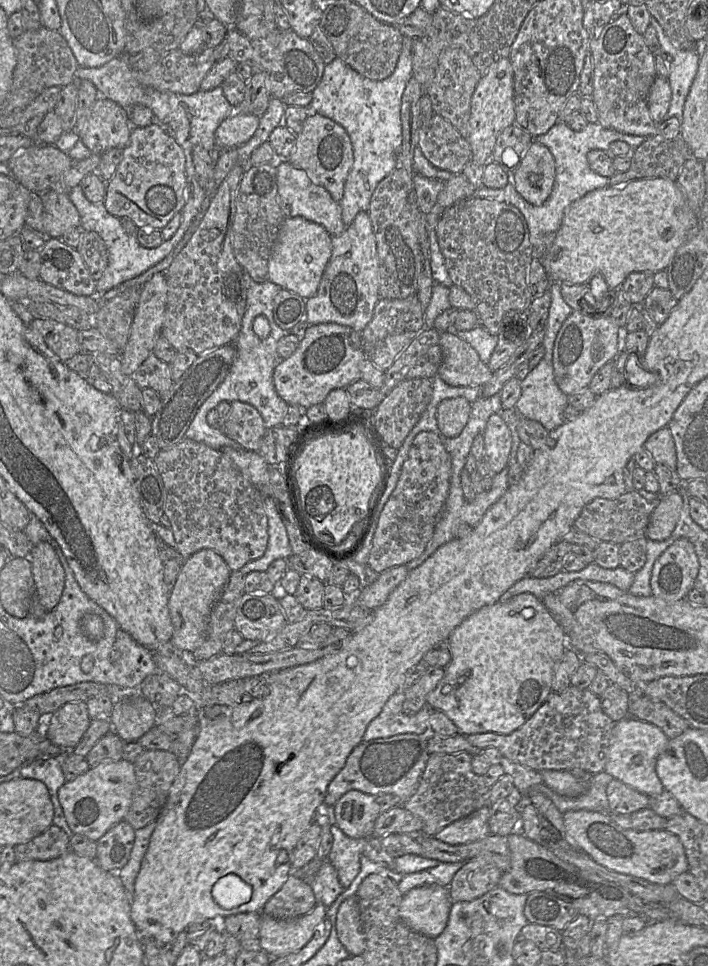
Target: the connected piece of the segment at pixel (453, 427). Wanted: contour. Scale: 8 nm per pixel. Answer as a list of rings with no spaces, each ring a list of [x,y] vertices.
[[[463,397],[444,399],[437,408],[437,424],[441,433],[457,437],[470,418],[471,403]]]

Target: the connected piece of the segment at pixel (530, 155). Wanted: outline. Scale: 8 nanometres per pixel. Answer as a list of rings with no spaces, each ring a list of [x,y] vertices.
[[[534,141],[513,173],[513,186],[530,204],[542,205],[552,193],[556,176],[550,150]]]

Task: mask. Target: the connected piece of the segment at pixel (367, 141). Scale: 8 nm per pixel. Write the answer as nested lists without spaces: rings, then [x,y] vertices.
[[[405,38],[398,63],[392,75],[381,81],[370,80],[336,57],[325,65],[322,79],[312,92],[310,113],[320,114],[342,126],[350,137],[353,149],[353,166],[344,185],[344,194],[340,203],[342,220],[345,226],[350,225],[361,211],[368,211],[371,197],[381,180],[398,167],[398,153],[402,146],[401,106],[406,85],[412,75],[412,41]]]

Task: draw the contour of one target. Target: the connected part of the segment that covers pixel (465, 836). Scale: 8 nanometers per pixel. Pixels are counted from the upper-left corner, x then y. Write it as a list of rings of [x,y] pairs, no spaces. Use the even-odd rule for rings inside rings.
[[[483,806],[440,830],[434,837],[450,845],[461,845],[487,837],[490,807]]]

